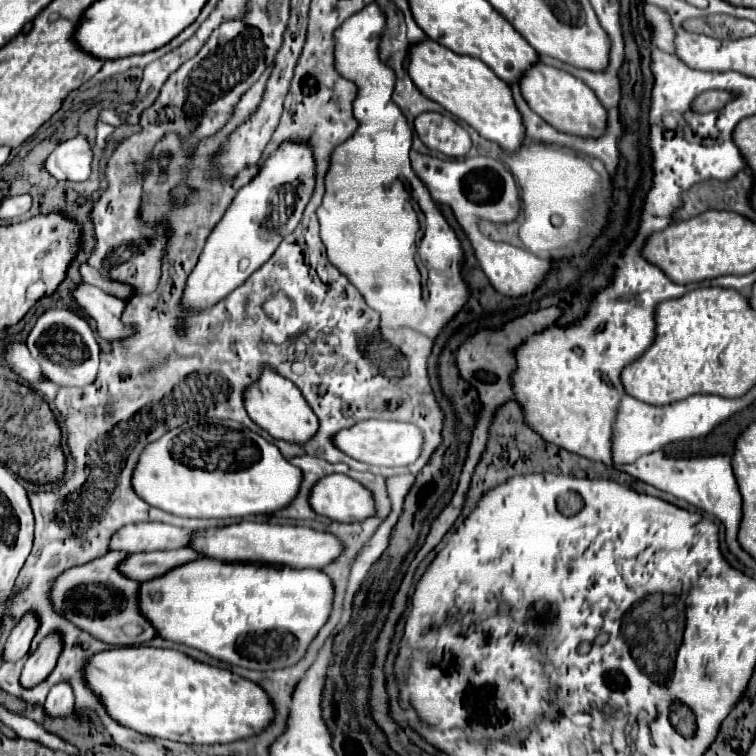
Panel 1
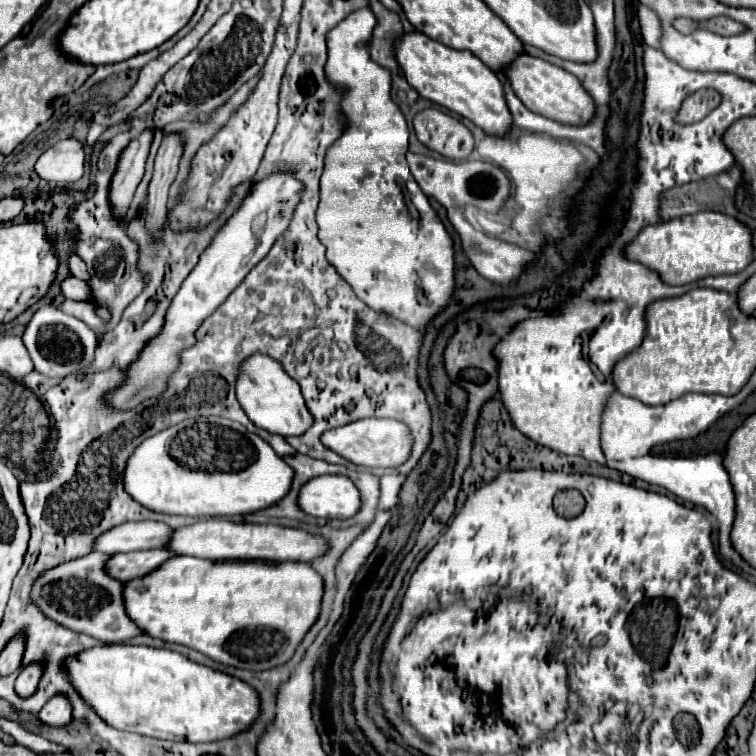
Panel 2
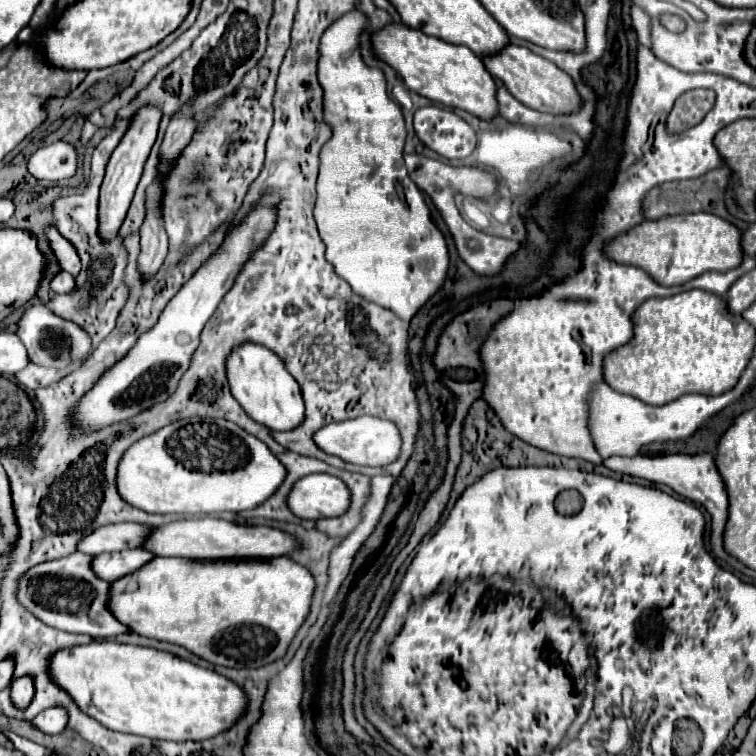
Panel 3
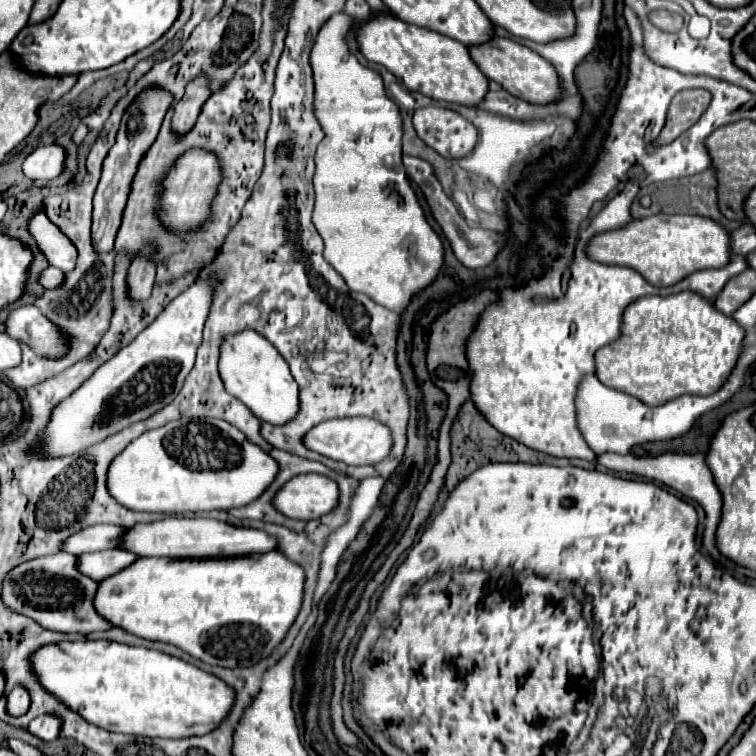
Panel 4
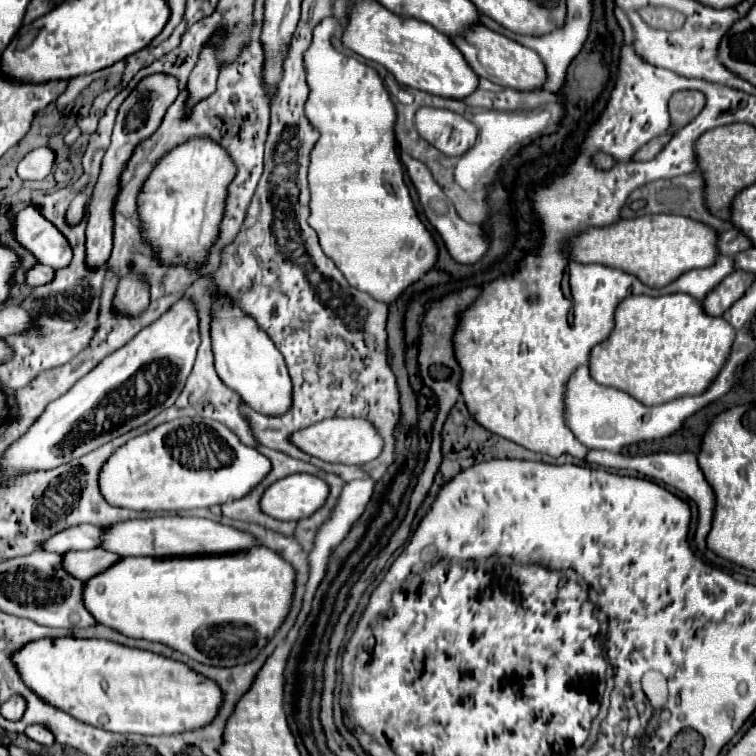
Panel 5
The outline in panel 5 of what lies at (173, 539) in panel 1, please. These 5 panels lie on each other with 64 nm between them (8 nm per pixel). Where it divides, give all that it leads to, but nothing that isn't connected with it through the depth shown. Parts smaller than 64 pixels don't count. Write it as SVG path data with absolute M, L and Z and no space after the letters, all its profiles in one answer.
M80 524L76 528L66 528L64 532L58 532L56 536L50 536L42 542L42 550L66 554L70 550L90 550L100 546L100 526L92 524Z

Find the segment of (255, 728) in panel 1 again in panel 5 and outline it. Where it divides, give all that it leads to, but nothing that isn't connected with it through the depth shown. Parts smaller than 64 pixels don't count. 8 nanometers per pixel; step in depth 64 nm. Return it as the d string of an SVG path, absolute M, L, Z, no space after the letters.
M40 638L24 644L12 654L12 664L22 682L46 704L64 710L76 720L122 734L178 734L208 724L222 702L222 692L214 680L190 670L186 664L158 656L148 650L120 646L110 640L84 640L84 638Z

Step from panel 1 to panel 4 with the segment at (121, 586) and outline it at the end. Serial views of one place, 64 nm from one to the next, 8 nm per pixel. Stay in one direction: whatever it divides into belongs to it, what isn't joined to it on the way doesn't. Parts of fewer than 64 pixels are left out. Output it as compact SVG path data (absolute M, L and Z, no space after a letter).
M58 552L22 562L16 568L12 568L12 572L8 572L8 576L2 582L2 600L14 612L20 612L36 620L48 630L88 634L88 632L102 632L112 628L112 624L108 624L94 610L92 600L96 588L98 588L96 580L76 570L76 556Z

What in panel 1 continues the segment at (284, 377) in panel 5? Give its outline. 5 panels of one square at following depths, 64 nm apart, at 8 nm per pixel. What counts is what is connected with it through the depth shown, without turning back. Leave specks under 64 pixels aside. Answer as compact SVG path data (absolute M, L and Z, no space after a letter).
M264 368L260 372L262 376L252 382L244 392L244 408L254 424L258 424L262 430L266 430L270 436L278 440L286 440L292 444L304 444L316 434L318 418L312 412L312 408L306 404L302 392L296 388L294 382L280 376L272 368Z

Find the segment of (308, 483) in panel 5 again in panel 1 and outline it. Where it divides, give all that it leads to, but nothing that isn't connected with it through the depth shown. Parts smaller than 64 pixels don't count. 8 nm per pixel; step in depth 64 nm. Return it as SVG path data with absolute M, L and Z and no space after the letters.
M344 474L320 478L308 496L310 508L336 522L360 522L374 514L372 494Z

